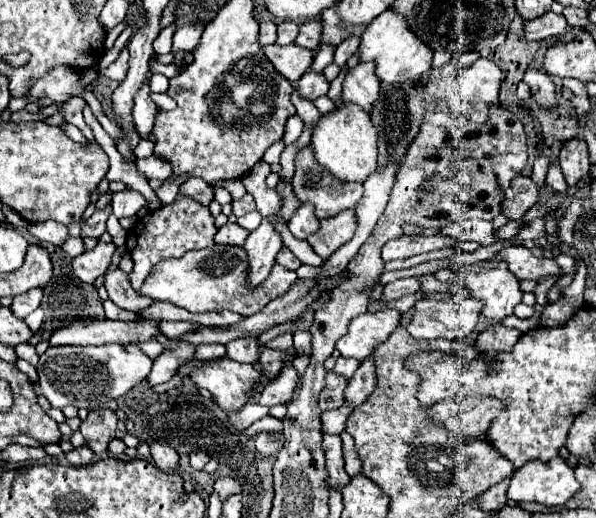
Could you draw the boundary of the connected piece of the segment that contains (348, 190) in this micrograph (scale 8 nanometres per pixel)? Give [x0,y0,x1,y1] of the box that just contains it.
[292,147,362,219]

